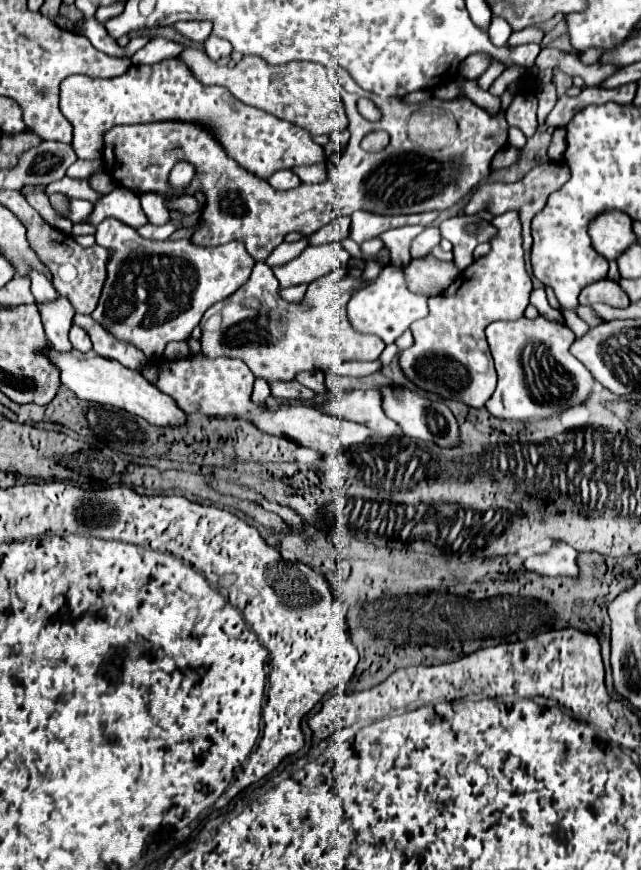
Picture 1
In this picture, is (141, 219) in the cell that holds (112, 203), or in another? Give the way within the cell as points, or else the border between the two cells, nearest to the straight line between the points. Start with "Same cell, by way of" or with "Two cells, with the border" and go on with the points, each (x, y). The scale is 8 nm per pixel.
Same cell, by way of (134, 218)

